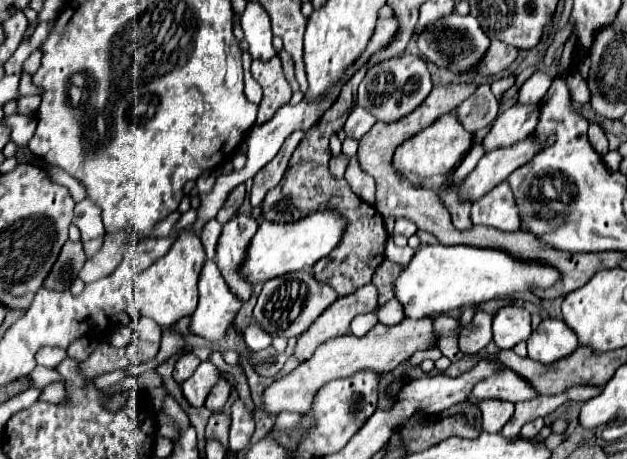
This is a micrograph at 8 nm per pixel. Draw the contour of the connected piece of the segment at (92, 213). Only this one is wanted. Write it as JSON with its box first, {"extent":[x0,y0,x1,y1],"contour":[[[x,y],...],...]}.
{"extent":[73,200,105,242],"contour":[[[83,200],[75,206],[73,224],[79,228],[83,242],[97,238],[97,236],[101,238],[105,234],[103,222],[101,222],[101,208],[97,204],[93,204],[91,200]]]}

